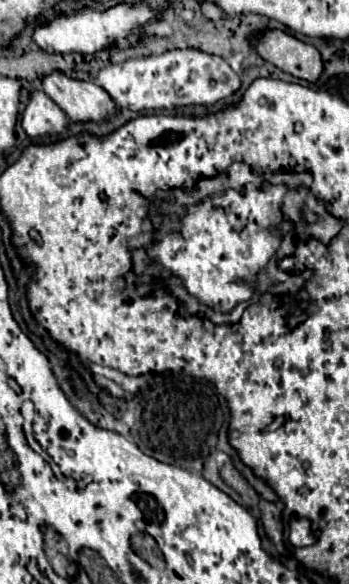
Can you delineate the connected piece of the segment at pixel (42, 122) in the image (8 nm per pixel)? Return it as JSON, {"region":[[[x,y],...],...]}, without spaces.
{"region":[[[36,91],[22,115],[22,127],[32,139],[62,135],[68,131],[68,117],[44,91]]]}

